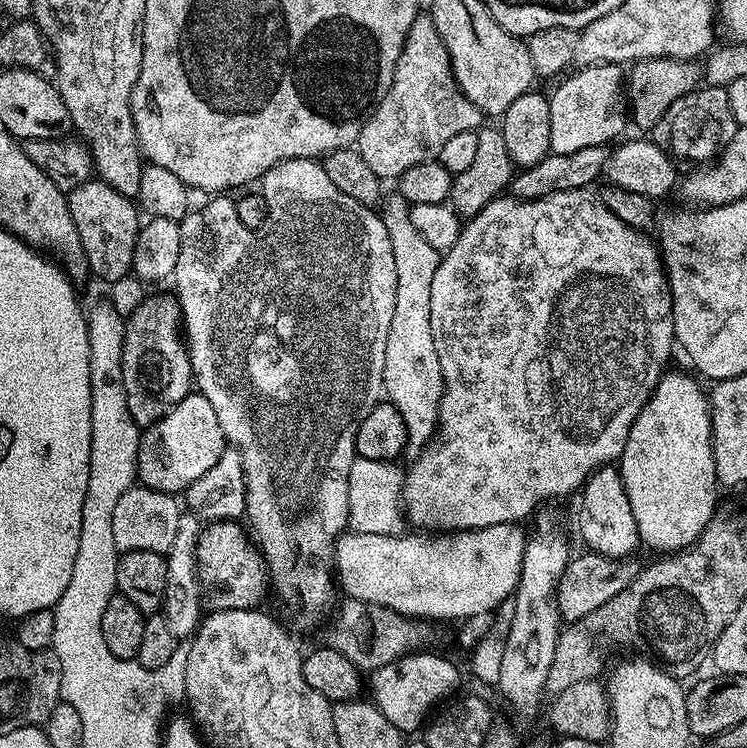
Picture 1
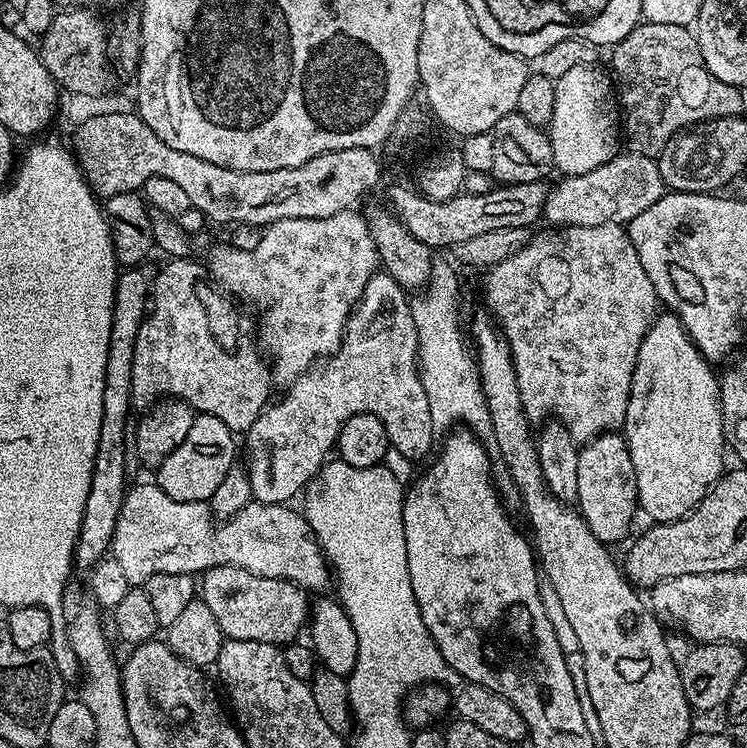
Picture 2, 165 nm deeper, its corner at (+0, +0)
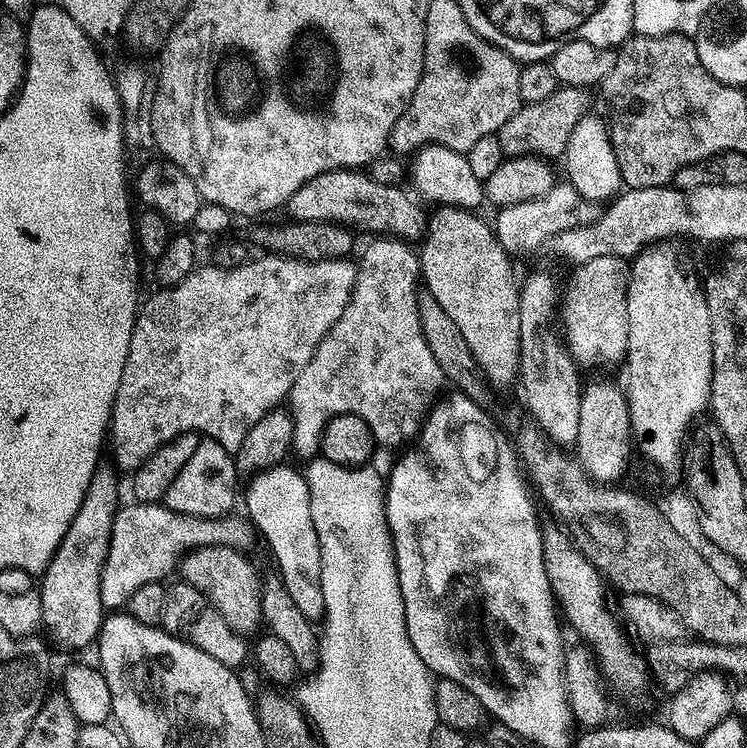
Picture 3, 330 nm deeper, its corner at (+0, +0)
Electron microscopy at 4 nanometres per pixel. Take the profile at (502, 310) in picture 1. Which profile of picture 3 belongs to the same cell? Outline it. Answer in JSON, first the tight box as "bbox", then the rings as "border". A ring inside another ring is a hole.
{"bbox":[558,256,630,370],"border":[[[603,256],[602,258],[593,258],[591,262],[579,265],[575,269],[576,272],[568,280],[568,289],[563,289],[562,299],[558,304],[558,320],[564,323],[564,330],[562,326],[562,340],[566,345],[568,352],[572,355],[572,359],[576,361],[577,365],[581,369],[587,370],[587,368],[608,368],[611,364],[617,364],[617,366],[625,363],[628,355],[628,315],[626,314],[626,294],[628,293],[628,273],[630,271],[630,264],[623,256]]]}

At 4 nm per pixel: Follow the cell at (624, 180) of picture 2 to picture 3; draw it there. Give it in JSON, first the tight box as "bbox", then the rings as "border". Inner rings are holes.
{"bbox":[494,182,598,254],"border":[[[567,182],[557,183],[547,194],[530,202],[518,202],[518,206],[499,209],[495,214],[494,231],[496,237],[510,254],[516,251],[530,252],[543,240],[551,241],[560,233],[582,226],[589,218],[597,215],[598,208],[593,201],[585,200]]]}

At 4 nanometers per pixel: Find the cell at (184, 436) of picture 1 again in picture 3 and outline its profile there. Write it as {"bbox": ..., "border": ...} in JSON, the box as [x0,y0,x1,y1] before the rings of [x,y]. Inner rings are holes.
{"bbox":[162,439,238,516],"border":[[[201,439],[198,450],[190,454],[186,466],[178,470],[178,478],[170,482],[170,490],[162,501],[164,507],[183,516],[226,516],[236,504],[238,473],[233,453],[226,451],[216,440]]]}

